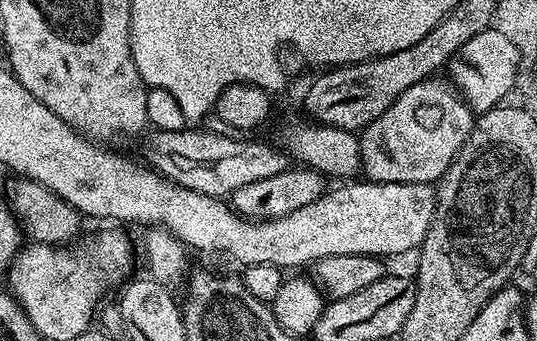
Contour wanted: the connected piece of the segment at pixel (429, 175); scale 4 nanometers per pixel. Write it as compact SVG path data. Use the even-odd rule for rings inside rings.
M434 76L416 82L391 108L360 131L361 168L371 182L436 183L471 136L475 115L448 81Z

